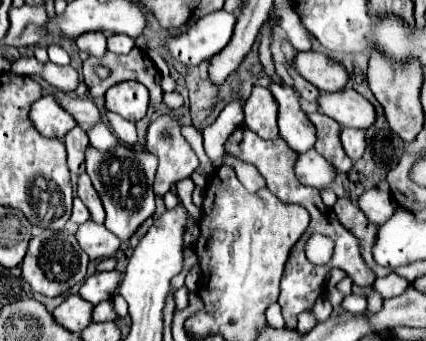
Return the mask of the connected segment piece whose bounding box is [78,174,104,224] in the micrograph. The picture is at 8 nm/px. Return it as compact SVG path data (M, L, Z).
M80 174L80 178L78 178L78 198L90 210L90 218L96 224L104 224L104 208L102 208L100 196L94 190L94 186L92 186L92 182L90 182L90 178L86 174Z

